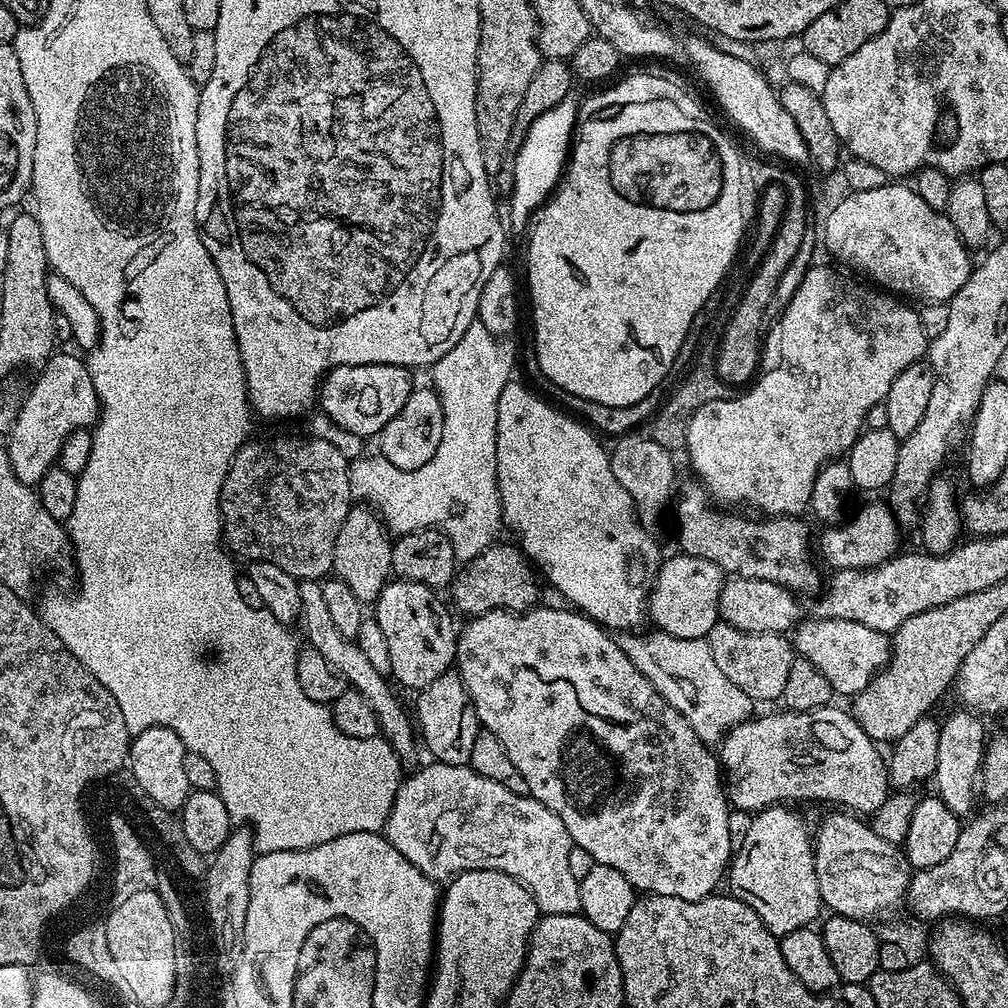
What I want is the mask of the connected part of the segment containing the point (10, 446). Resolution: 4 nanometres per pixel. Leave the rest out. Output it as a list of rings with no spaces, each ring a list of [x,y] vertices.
[[[75,351],[59,352],[49,356],[35,373],[36,381],[28,397],[23,397],[16,412],[16,421],[6,433],[6,447],[14,478],[23,484],[36,486],[59,461],[66,438],[80,429],[91,429],[100,415],[100,399],[94,390],[87,363],[79,360]]]

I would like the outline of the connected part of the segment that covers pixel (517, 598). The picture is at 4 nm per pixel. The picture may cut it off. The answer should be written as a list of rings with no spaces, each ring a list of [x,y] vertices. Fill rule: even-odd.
[[[515,543],[492,544],[482,554],[478,554],[472,560],[467,561],[457,571],[454,583],[451,585],[451,603],[456,603],[457,613],[465,612],[465,617],[480,616],[483,612],[489,612],[495,608],[506,608],[517,614],[525,610],[537,607],[542,596],[541,585],[536,585],[537,573],[527,556],[520,551]]]

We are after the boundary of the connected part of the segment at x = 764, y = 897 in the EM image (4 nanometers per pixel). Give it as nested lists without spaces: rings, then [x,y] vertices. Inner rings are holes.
[[[769,806],[752,816],[750,830],[746,833],[745,841],[740,848],[735,849],[730,861],[730,867],[726,873],[726,888],[731,895],[740,900],[771,932],[777,932],[779,928],[785,928],[793,932],[799,928],[807,928],[813,923],[819,912],[822,912],[822,901],[818,890],[818,874],[814,862],[814,836],[808,832],[808,824],[795,812],[792,806]]]

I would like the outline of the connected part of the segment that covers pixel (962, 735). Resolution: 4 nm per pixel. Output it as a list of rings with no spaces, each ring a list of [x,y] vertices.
[[[959,711],[954,713],[948,721],[940,724],[934,792],[942,802],[946,802],[946,806],[950,806],[950,810],[954,810],[956,816],[964,818],[977,807],[975,804],[976,796],[978,800],[980,767],[984,765],[986,735],[984,736],[984,724],[980,721],[983,719],[977,718],[971,711]]]

